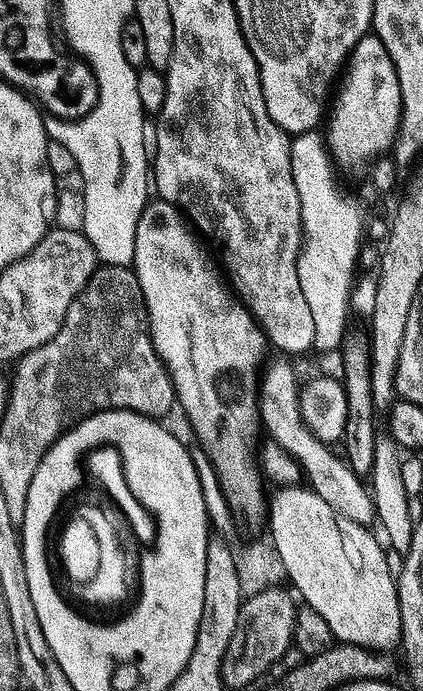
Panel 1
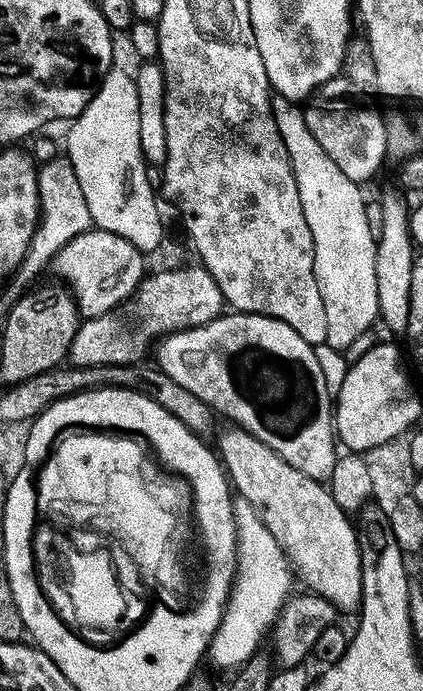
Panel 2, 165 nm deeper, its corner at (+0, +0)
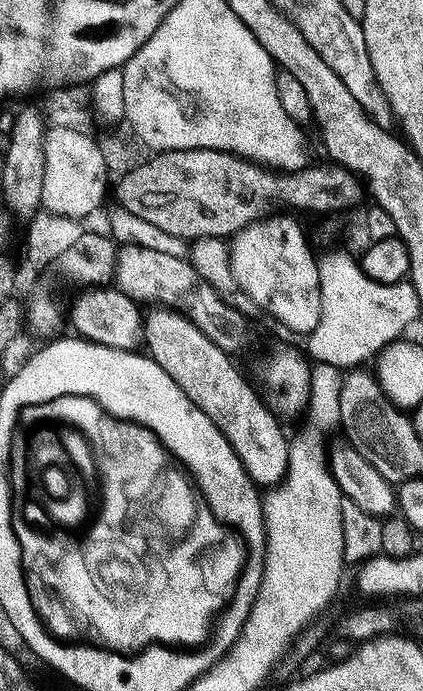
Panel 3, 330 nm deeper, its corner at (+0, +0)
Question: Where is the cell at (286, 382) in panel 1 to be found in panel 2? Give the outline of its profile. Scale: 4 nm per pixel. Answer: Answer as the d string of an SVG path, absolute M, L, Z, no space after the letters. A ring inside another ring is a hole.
M232 312L219 316L201 328L188 328L163 337L160 344L160 371L174 378L178 386L202 398L217 417L224 416L251 433L295 469L320 483L331 481L340 454L335 434L334 400L319 365L316 349L286 322L264 315Z

